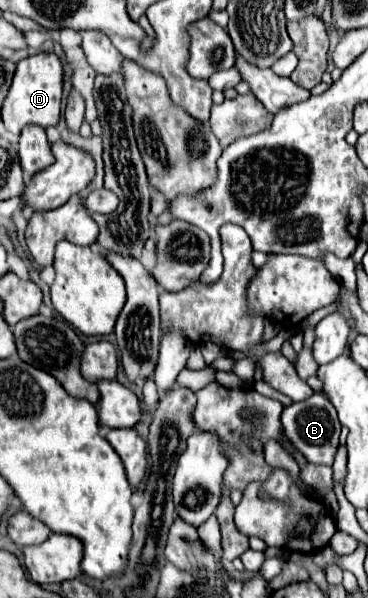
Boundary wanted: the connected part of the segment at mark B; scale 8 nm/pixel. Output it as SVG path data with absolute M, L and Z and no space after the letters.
M313 394L303 402L295 402L283 410L281 416L285 436L295 444L295 448L311 462L311 464L325 464L331 466L337 446L339 446L339 432L341 424L337 420L337 412L333 404L327 400L325 394Z

